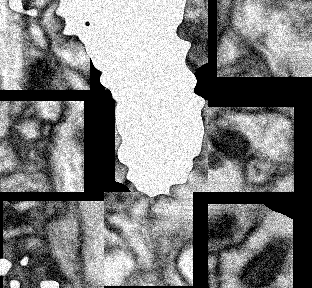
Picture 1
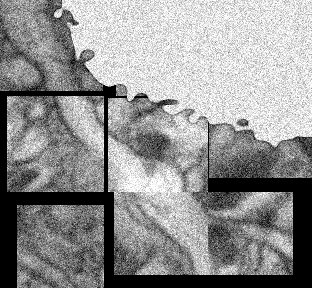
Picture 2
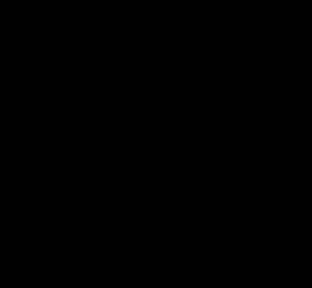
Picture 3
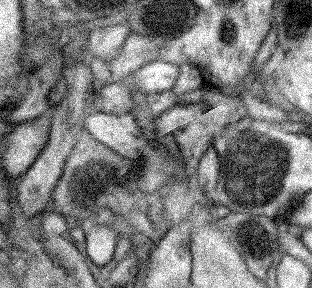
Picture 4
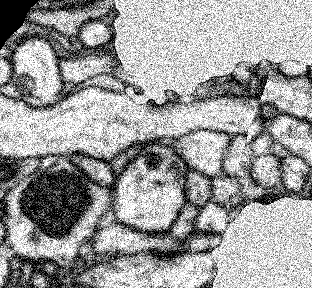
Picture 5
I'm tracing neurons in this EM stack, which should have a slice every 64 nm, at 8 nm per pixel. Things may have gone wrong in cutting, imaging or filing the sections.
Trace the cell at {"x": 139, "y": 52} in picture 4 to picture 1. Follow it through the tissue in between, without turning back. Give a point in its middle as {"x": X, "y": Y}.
{"x": 164, "y": 208}

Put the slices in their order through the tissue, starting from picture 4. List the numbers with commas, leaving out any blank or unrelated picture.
4, 5, 2, 1

